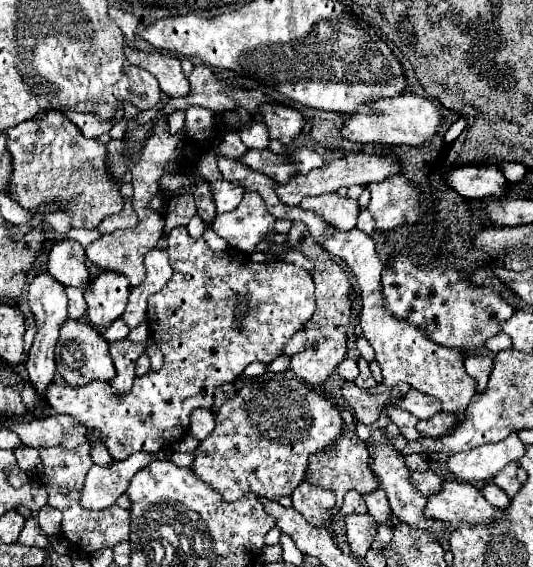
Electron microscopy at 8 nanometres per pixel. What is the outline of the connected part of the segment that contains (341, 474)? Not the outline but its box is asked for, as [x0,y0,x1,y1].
[306,404,376,514]

